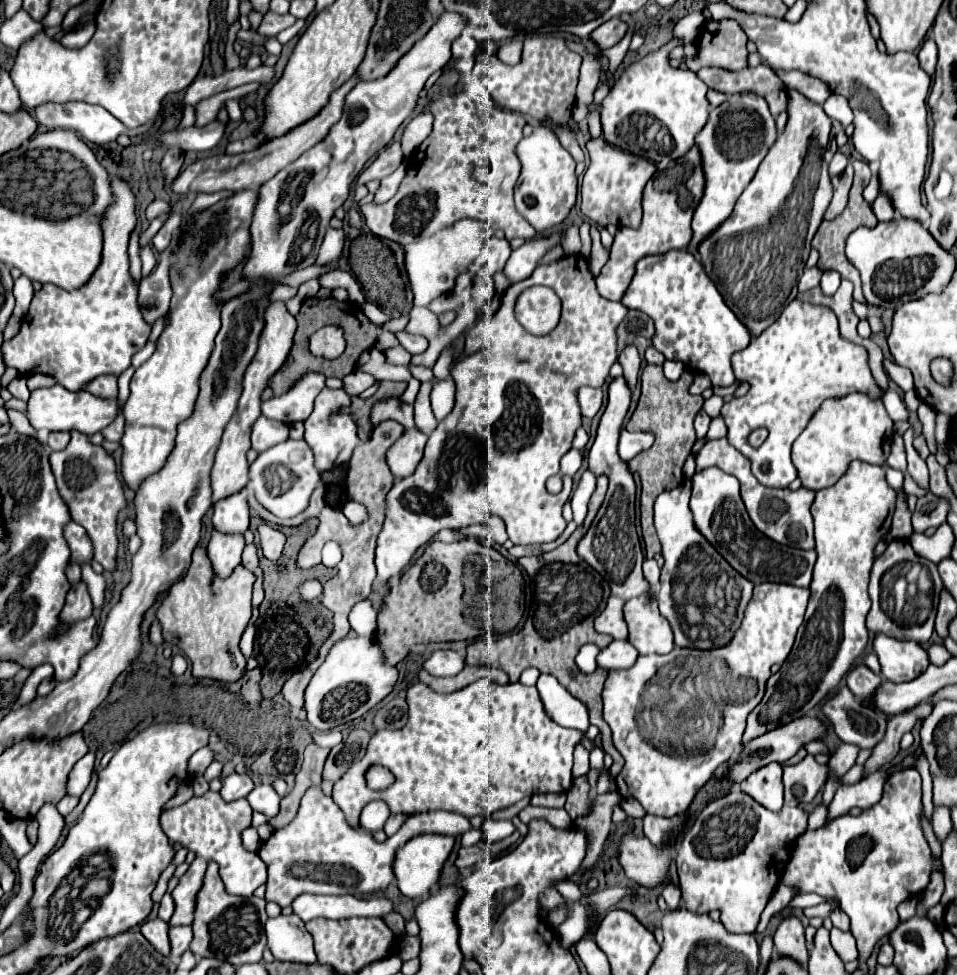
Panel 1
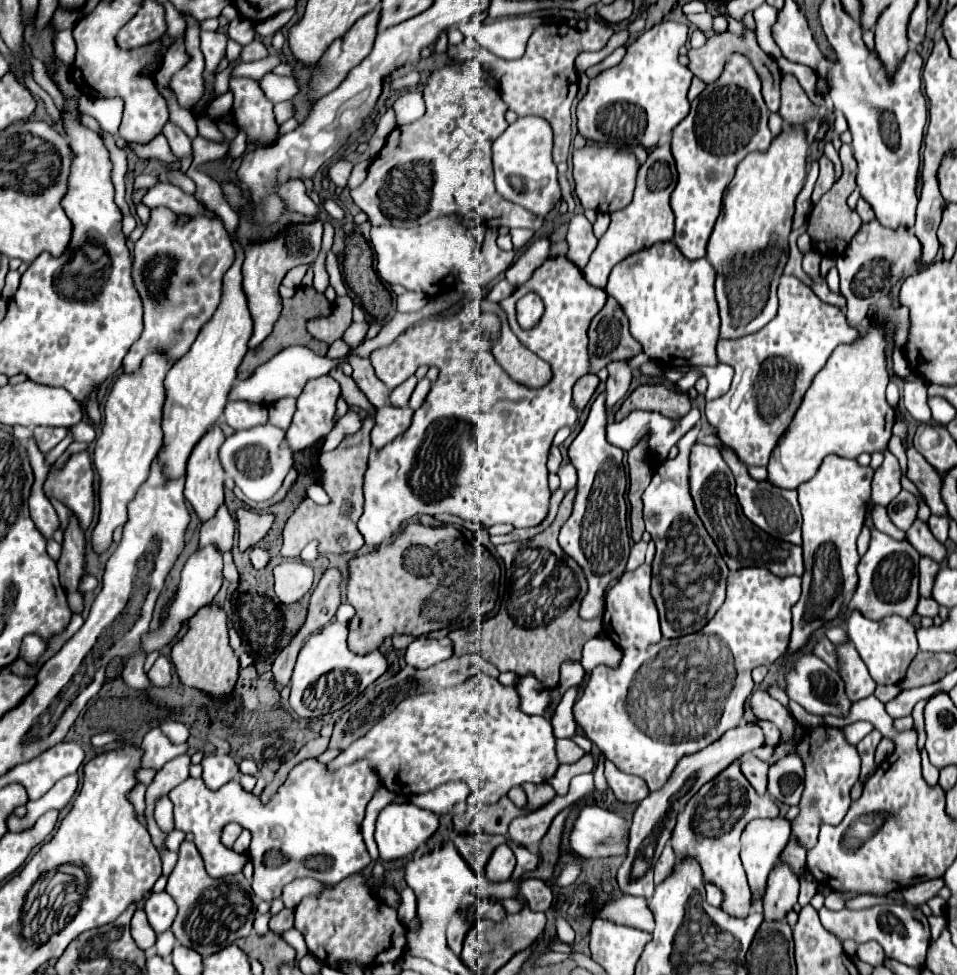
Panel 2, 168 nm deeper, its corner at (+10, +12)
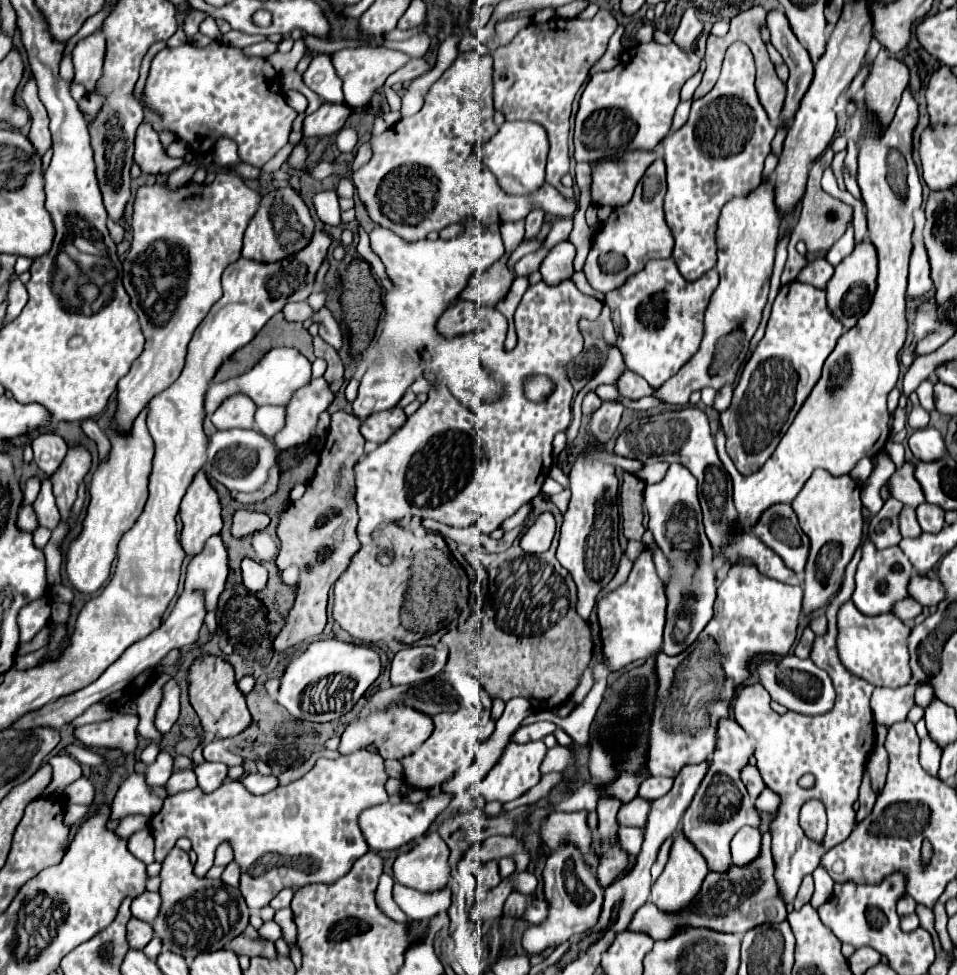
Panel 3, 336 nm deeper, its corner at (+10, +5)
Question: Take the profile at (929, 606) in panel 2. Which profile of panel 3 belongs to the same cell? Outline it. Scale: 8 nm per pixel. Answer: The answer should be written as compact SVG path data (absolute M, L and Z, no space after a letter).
M906 597L906 599L902 599L902 603L896 603L896 605L894 605L894 615L896 615L898 619L902 619L902 621L914 619L920 611L922 611L922 605L920 605L918 601L910 599L910 597Z

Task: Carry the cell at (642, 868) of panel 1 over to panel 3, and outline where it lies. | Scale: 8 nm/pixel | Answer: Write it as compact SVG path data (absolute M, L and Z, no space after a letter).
M550 813L540 825L540 839L556 849L562 843L572 843L576 847L590 847L592 833L586 825L586 813Z

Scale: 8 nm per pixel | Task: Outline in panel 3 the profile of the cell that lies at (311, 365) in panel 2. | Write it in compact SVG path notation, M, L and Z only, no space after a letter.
M276 347L276 349L270 349L258 365L254 365L248 373L240 375L238 379L228 379L224 383L218 383L218 385L210 385L208 391L206 391L206 403L204 403L204 411L206 415L212 415L218 405L234 395L234 393L246 393L256 405L286 405L292 397L292 393L300 387L304 387L308 381L312 379L312 373L310 373L310 361L298 353L296 349L286 349L286 347Z

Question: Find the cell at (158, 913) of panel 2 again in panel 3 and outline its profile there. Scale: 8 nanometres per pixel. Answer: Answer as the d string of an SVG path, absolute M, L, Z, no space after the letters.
M144 891L142 895L134 897L130 909L132 909L132 915L146 921L146 923L152 923L158 915L158 907L160 907L160 895L158 893L150 893L150 891Z

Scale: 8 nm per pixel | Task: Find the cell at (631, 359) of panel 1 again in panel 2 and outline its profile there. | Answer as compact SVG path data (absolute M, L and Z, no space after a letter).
M614 360L608 364L608 380L606 380L606 406L608 410L626 396L630 380L632 380L632 372L626 360Z

